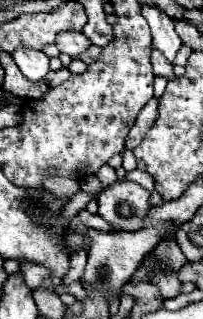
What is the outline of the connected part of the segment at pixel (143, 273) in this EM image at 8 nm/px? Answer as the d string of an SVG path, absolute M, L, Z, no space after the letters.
M163 239L145 259L133 275L133 283L149 281L153 283L163 299L177 297L181 293L179 271L187 263L187 257L179 249L175 239Z

